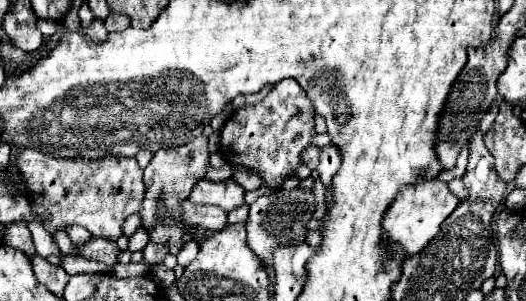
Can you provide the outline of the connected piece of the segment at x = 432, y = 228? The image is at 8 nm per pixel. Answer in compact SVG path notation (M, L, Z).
M430 179L430 181L420 181L416 185L408 185L406 189L402 189L396 195L394 203L384 213L382 231L384 231L386 237L384 237L382 243L398 245L400 249L406 251L408 257L420 253L434 239L434 235L440 231L442 221L456 209L458 201L460 199L450 193L446 183L440 183L438 179Z

